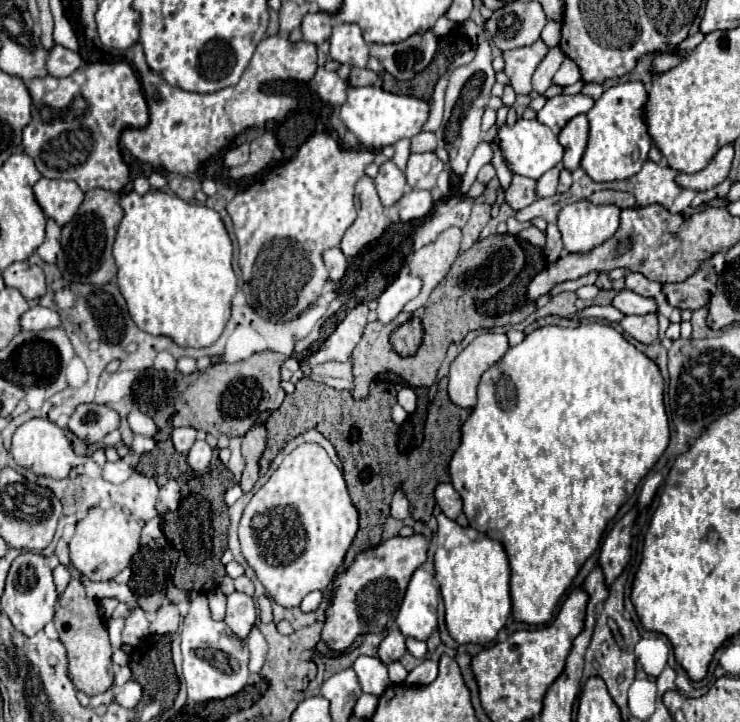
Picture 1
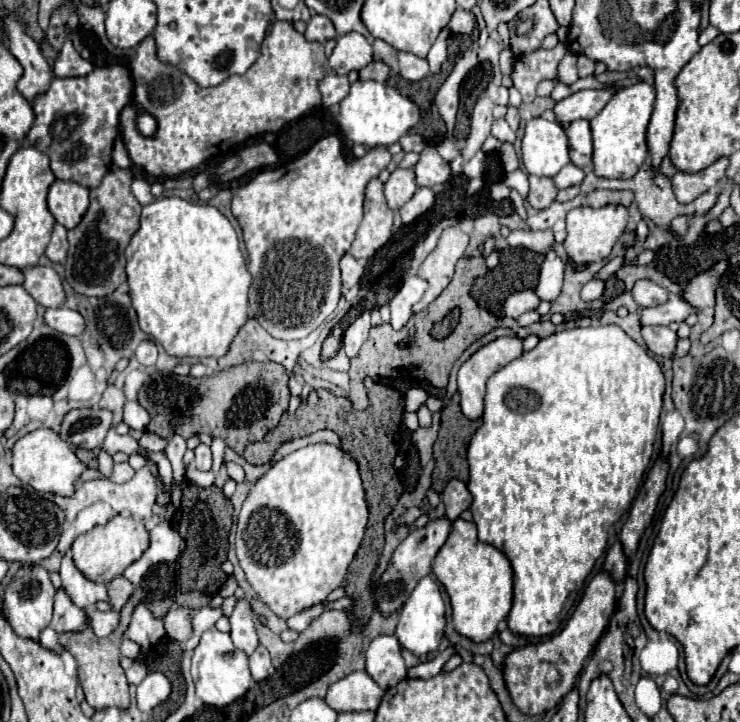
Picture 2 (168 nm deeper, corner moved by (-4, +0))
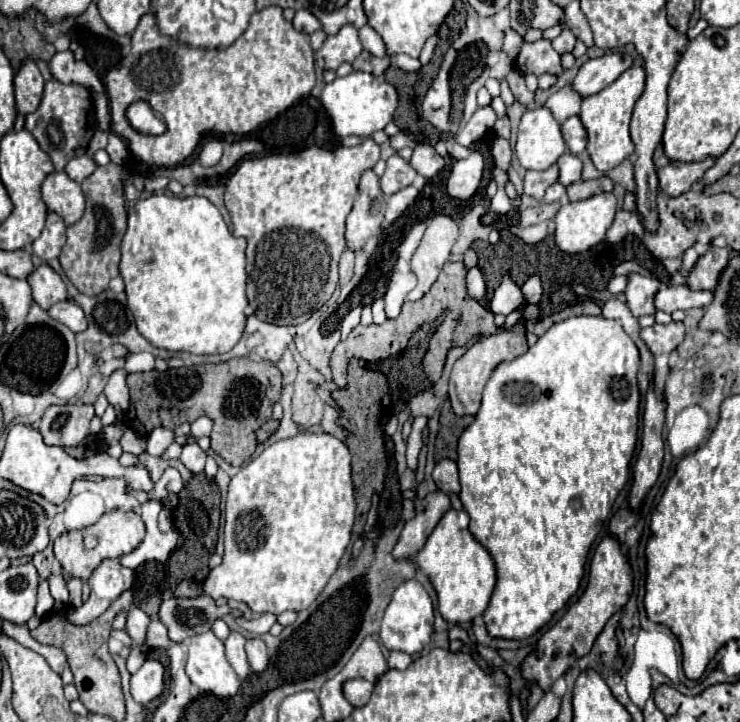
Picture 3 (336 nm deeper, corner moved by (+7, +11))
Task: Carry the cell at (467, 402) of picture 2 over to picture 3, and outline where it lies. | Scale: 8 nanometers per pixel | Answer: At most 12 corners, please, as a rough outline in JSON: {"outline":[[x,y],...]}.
{"outline":[[525,321],[475,343],[449,377],[451,405],[481,405],[495,367],[529,349]]}

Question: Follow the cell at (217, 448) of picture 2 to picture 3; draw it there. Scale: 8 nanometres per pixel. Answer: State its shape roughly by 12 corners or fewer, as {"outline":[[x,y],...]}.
{"outline":[[199,417],[191,423],[189,437],[203,437],[211,433],[209,417]]}

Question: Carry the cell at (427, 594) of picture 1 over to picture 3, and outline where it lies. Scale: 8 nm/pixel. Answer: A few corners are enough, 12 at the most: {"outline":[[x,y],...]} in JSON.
{"outline":[[417,579],[395,589],[381,643],[421,653],[433,633],[431,597]]}

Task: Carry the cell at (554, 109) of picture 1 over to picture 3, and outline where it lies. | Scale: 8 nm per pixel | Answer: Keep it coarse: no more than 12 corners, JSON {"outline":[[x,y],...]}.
{"outline":[[605,53],[579,69],[573,89],[599,93],[631,65],[627,53]]}

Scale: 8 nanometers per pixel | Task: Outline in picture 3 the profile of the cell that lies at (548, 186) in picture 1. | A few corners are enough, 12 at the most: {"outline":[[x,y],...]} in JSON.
{"outline":[[577,155],[559,157],[559,183],[567,187],[581,179],[583,163]]}

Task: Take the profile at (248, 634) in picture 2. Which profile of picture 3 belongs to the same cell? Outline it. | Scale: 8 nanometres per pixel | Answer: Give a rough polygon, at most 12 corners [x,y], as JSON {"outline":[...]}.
{"outline":[[231,631],[225,641],[227,659],[239,679],[251,675],[245,637]]}

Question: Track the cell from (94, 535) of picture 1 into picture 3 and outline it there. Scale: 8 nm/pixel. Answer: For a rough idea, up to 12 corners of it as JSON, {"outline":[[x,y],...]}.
{"outline":[[107,511],[95,525],[59,535],[55,559],[89,579],[103,559],[145,537],[141,515]]}

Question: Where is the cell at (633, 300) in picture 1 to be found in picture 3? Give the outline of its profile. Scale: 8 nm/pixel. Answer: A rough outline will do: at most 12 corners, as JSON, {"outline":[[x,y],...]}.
{"outline":[[687,285],[663,287],[655,307],[675,309],[707,307],[713,291],[693,291]]}

